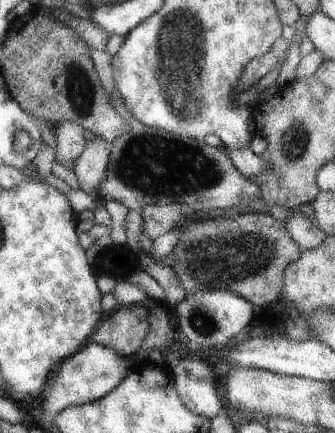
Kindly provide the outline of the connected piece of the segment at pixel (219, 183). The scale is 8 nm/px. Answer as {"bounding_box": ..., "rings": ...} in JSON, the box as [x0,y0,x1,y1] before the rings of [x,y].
{"bounding_box":[88,49,288,222],"rings":[[[88,49],[92,67],[96,71],[100,85],[111,98],[112,108],[122,118],[126,118],[130,130],[120,134],[109,150],[106,176],[100,182],[97,194],[102,202],[116,200],[128,210],[141,210],[142,206],[166,205],[170,202],[182,202],[187,209],[210,211],[232,206],[246,206],[256,210],[256,213],[270,215],[280,222],[286,218],[288,208],[264,206],[258,194],[258,186],[234,168],[230,156],[224,146],[209,146],[204,141],[194,138],[176,136],[167,130],[147,127],[134,120],[128,114],[120,99],[112,79],[113,56],[102,50]]]}

